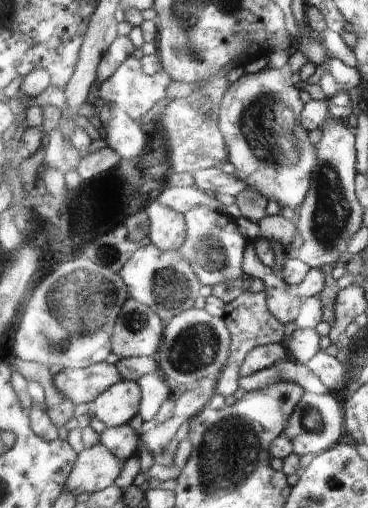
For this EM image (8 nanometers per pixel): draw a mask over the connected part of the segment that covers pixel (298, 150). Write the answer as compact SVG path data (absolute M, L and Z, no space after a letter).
M267 69L257 75L239 79L225 95L219 125L230 149L239 177L250 187L263 192L268 200L278 201L284 208L294 209L306 200L319 165L317 144L311 143L303 125L303 84L287 81L286 69Z

